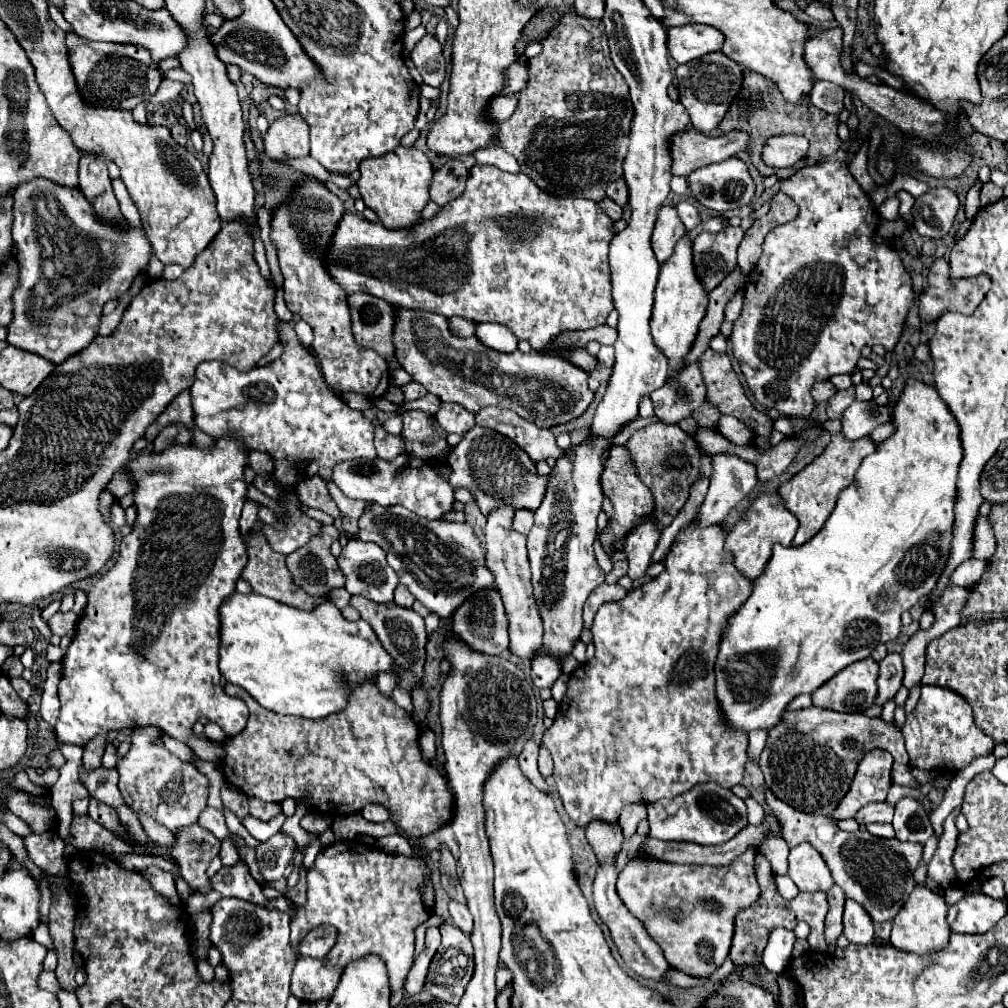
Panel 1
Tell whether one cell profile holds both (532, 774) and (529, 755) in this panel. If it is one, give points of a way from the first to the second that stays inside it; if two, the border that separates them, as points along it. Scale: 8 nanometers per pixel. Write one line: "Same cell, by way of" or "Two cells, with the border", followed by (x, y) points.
Same cell, by way of (531, 765)

